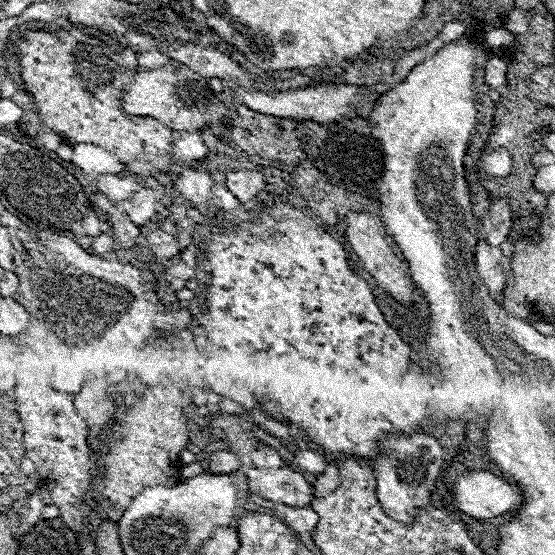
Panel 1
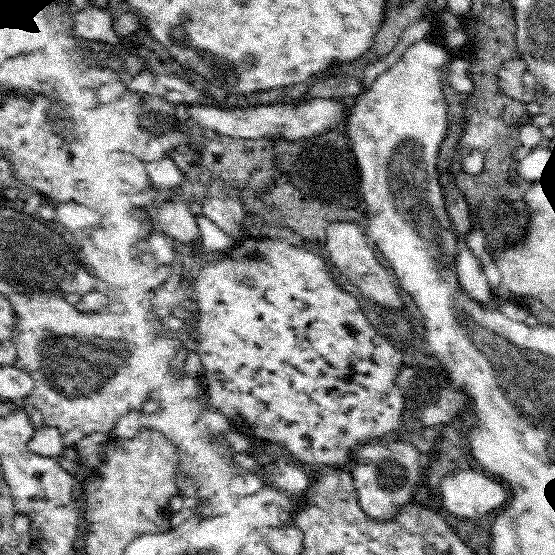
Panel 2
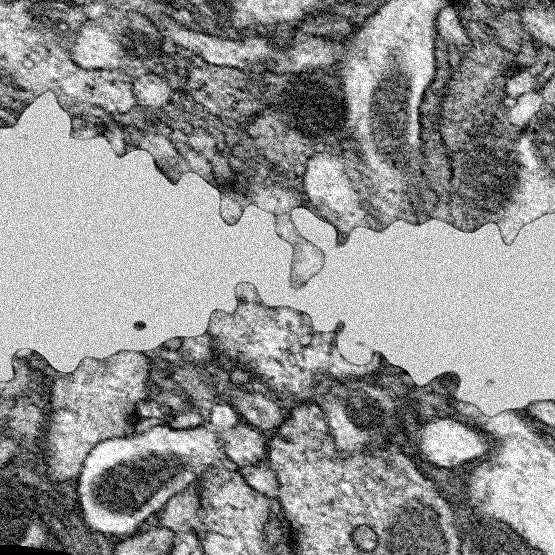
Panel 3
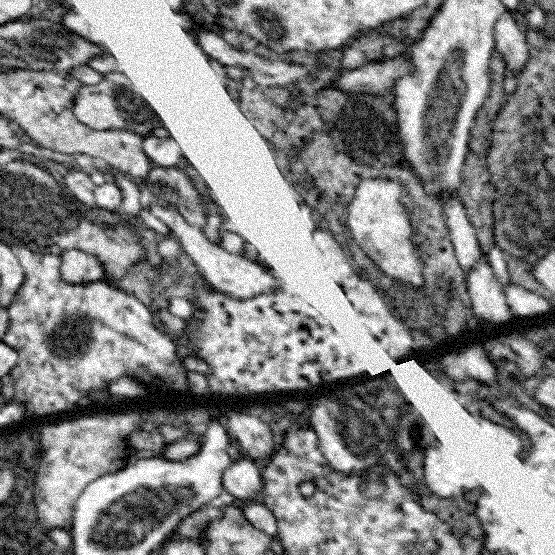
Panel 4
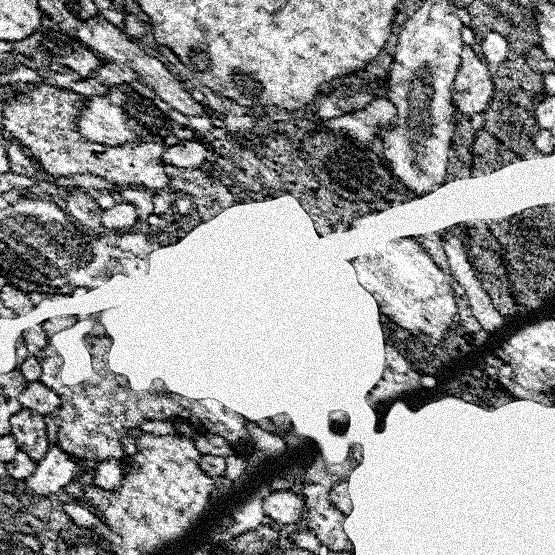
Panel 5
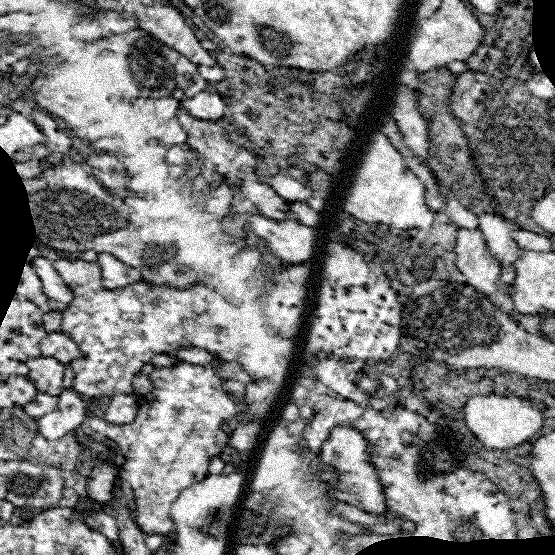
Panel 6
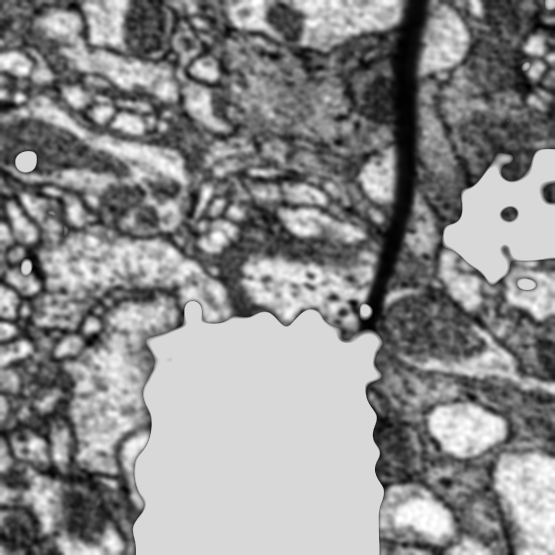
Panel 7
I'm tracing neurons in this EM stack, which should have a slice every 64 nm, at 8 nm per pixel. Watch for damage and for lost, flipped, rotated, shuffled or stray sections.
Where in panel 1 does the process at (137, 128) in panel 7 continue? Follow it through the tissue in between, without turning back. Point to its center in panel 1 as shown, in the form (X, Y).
(118, 189)

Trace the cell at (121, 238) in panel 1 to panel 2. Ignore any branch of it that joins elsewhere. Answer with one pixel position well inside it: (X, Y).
(104, 264)

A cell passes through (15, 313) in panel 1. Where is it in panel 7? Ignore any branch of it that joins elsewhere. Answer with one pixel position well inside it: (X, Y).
(27, 282)

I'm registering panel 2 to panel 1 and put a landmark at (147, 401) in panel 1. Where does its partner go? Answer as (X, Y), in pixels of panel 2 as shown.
(130, 454)

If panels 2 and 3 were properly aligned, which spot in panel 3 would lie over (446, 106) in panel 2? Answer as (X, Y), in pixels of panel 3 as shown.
(434, 51)

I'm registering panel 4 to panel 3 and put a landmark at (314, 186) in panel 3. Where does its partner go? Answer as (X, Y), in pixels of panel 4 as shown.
(358, 220)

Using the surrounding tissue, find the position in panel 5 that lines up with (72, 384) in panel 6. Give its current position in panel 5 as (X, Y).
(56, 442)

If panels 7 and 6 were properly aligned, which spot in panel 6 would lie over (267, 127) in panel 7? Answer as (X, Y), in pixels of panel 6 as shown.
(281, 156)

